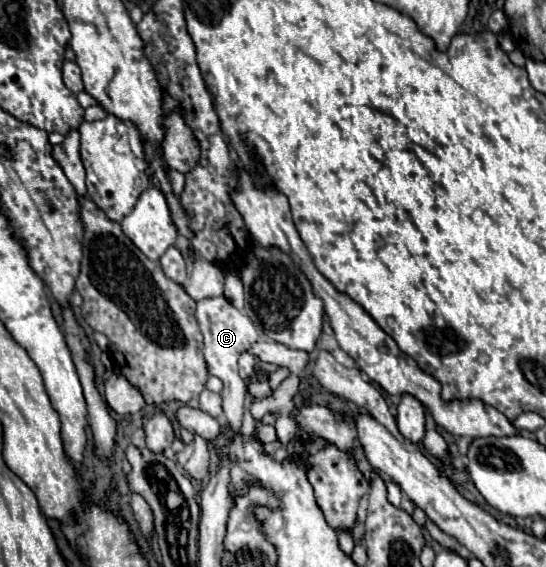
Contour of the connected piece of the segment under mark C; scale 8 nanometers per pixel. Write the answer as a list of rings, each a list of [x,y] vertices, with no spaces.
[[[224,295],[196,301],[196,321],[204,337],[204,359],[208,363],[208,371],[210,375],[216,375],[224,381],[224,389],[222,389],[224,415],[228,419],[230,431],[238,433],[242,427],[244,395],[246,395],[246,385],[238,375],[238,357],[244,351],[248,351],[252,343],[258,341],[258,331],[244,313],[240,313],[236,307],[232,307],[232,303],[228,303],[228,299],[224,299]]]

